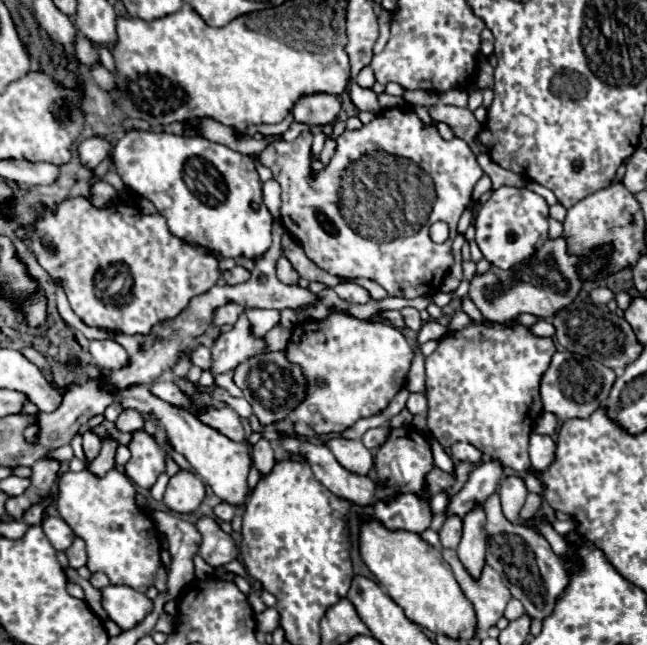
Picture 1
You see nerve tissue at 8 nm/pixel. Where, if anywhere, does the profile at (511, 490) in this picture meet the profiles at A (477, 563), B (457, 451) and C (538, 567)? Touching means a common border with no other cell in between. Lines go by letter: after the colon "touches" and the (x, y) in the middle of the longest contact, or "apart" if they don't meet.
A: apart
B: apart
C: touches (503, 513)

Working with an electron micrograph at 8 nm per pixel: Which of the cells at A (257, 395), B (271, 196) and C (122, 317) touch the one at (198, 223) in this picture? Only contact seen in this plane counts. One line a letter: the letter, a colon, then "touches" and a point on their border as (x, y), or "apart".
A: apart
B: touches (265, 203)
C: touches (169, 229)

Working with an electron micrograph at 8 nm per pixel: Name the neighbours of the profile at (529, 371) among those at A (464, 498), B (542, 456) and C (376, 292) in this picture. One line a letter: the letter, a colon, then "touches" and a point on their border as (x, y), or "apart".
A: touches (497, 460)
B: touches (528, 452)
C: apart

